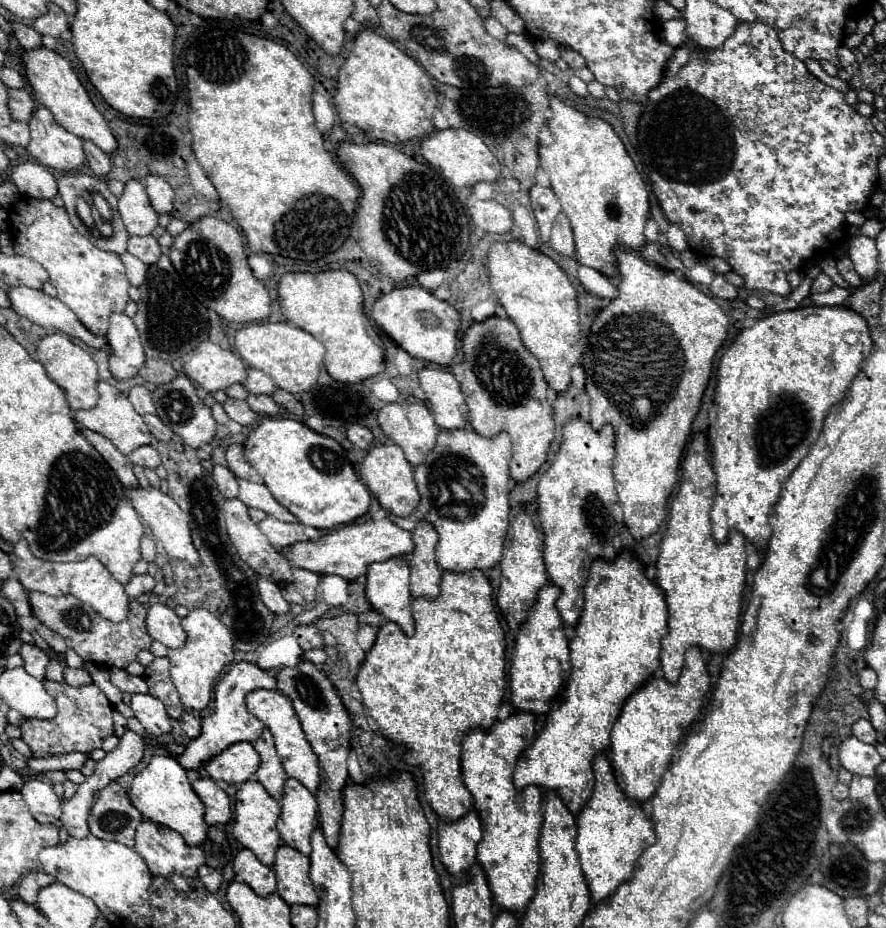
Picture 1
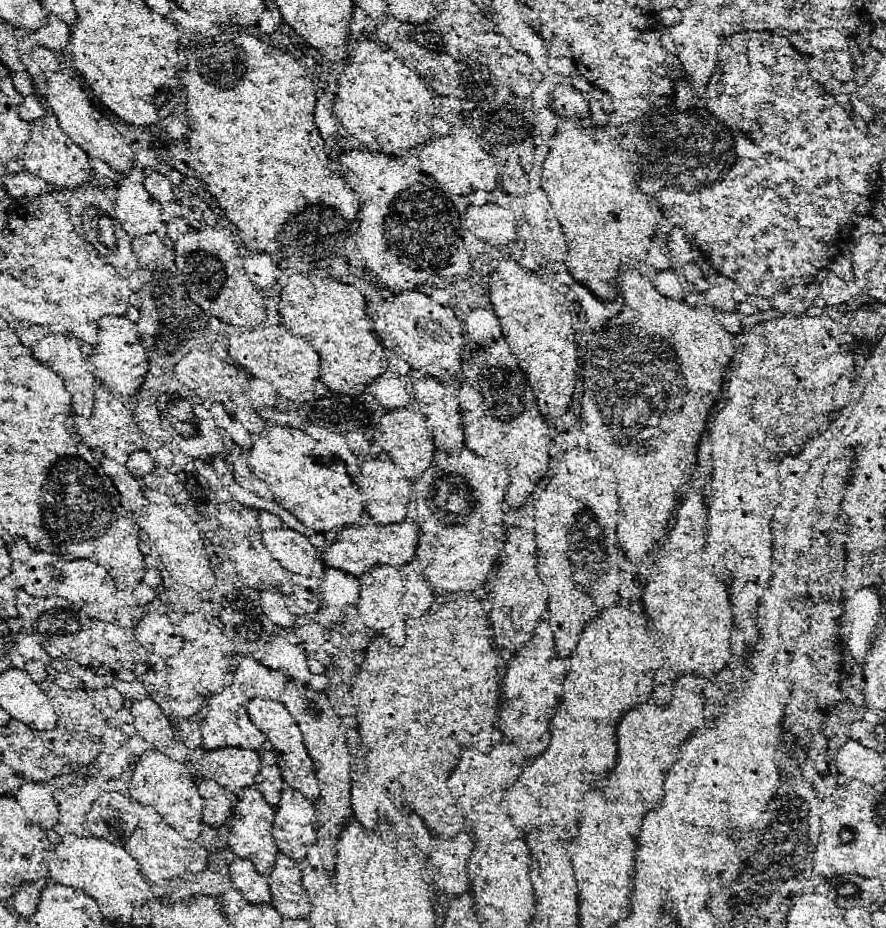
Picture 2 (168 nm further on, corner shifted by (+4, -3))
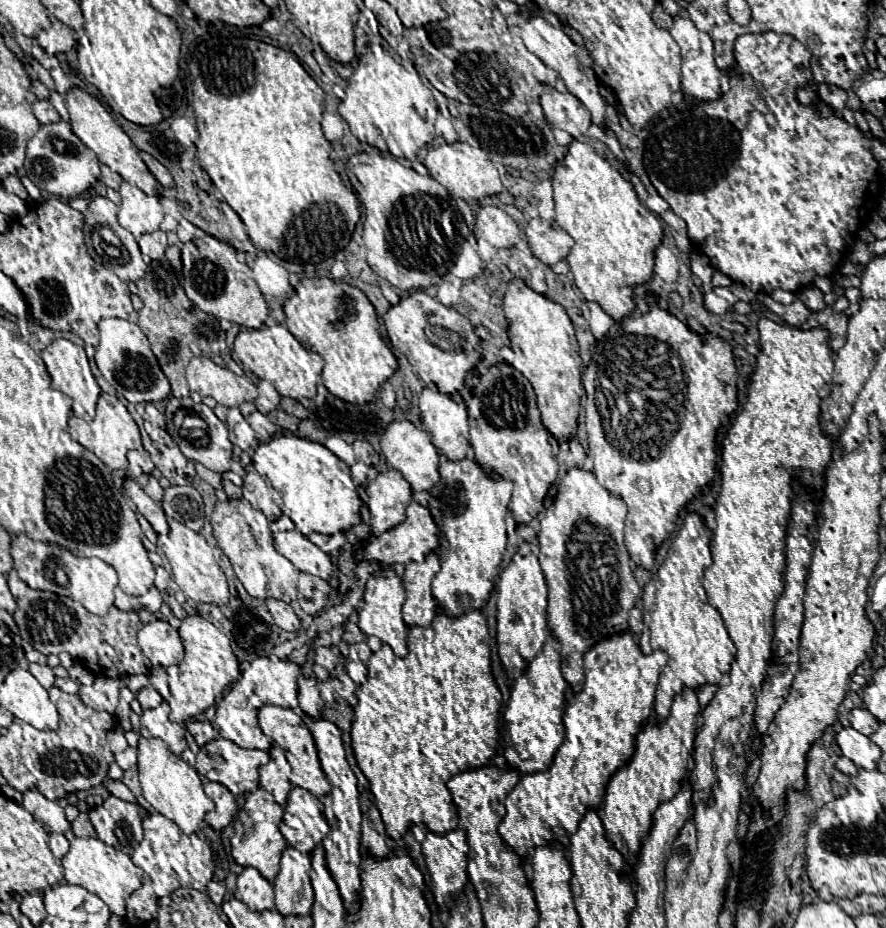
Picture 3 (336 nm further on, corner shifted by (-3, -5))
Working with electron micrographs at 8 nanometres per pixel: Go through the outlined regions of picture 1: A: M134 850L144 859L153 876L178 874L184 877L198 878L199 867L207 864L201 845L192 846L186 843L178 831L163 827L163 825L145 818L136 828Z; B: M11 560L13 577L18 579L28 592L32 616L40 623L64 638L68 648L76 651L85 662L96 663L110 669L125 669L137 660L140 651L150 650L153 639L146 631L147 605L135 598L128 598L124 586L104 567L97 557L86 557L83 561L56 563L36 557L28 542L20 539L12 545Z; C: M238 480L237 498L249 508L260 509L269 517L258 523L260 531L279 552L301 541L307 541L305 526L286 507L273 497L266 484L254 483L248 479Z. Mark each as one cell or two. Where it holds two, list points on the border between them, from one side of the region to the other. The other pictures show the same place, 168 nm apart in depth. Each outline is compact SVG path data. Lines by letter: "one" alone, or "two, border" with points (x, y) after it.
A: one
B: two, border (29, 592), (39, 591), (53, 596), (73, 594), (113, 622), (127, 615), (129, 598)
C: two, border (269, 516), (286, 522), (297, 522)

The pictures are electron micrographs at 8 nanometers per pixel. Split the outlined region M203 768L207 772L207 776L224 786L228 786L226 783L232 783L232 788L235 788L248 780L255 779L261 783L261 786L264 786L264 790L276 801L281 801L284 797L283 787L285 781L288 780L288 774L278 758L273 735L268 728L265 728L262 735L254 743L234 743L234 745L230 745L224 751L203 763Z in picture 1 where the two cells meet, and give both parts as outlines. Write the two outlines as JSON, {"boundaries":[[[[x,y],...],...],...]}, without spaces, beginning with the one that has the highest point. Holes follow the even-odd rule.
{"boundaries":[[[[265,728],[258,740],[252,743],[252,746],[260,755],[260,766],[256,770],[254,779],[264,786],[264,790],[272,798],[281,801],[284,797],[283,787],[285,781],[288,780],[288,774],[278,758],[271,731]]],[[[249,742],[234,743],[203,763],[207,776],[224,786],[232,783],[232,788],[254,779],[259,766],[260,755]]]]}

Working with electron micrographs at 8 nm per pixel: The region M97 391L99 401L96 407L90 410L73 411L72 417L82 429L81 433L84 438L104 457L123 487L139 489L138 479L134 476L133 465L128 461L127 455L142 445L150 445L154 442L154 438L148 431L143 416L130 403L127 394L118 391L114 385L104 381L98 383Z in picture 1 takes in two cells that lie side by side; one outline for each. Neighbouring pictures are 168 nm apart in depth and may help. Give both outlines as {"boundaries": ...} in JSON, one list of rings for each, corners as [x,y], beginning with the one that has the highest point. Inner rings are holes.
{"boundaries":[[[[104,381],[98,383],[97,391],[99,401],[96,407],[90,410],[72,412],[72,417],[76,424],[79,425],[79,428],[103,435],[103,437],[109,439],[109,442],[115,445],[117,451],[124,455],[132,453],[132,451],[142,447],[142,445],[150,445],[150,443],[154,442],[154,438],[151,436],[150,431],[148,431],[143,416],[134,409],[127,394],[118,391],[114,385]]],[[[81,430],[84,438],[104,457],[110,469],[114,471],[123,487],[128,489],[139,489],[139,482],[134,476],[133,465],[128,461],[127,455],[117,451],[114,444],[109,442],[109,439],[99,435],[94,431]]]]}

